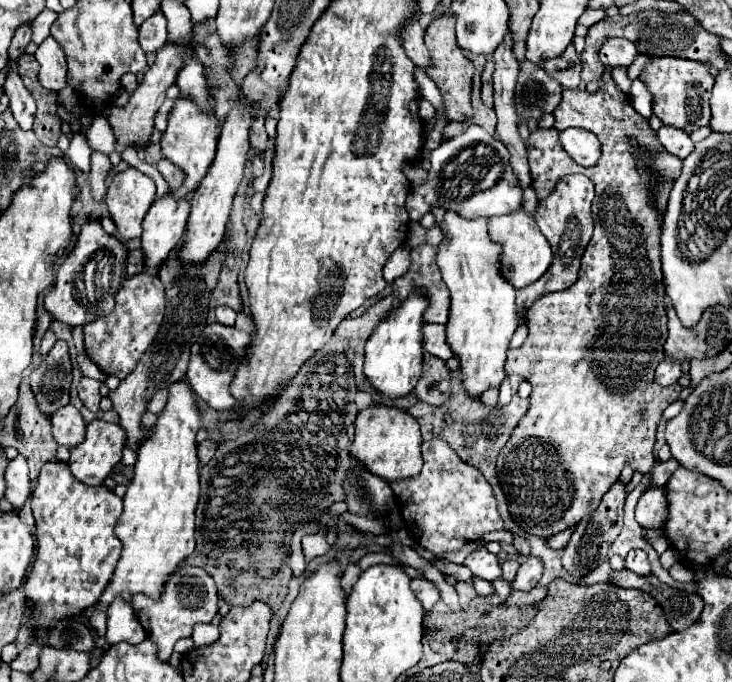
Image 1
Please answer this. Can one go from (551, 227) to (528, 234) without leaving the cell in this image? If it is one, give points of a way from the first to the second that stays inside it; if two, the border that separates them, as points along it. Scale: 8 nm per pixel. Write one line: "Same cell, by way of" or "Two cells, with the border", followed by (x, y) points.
Two cells, with the border (517, 289), (529, 286), (538, 278), (541, 278), (548, 271), (554, 259), (551, 244), (538, 228), (534, 218)

